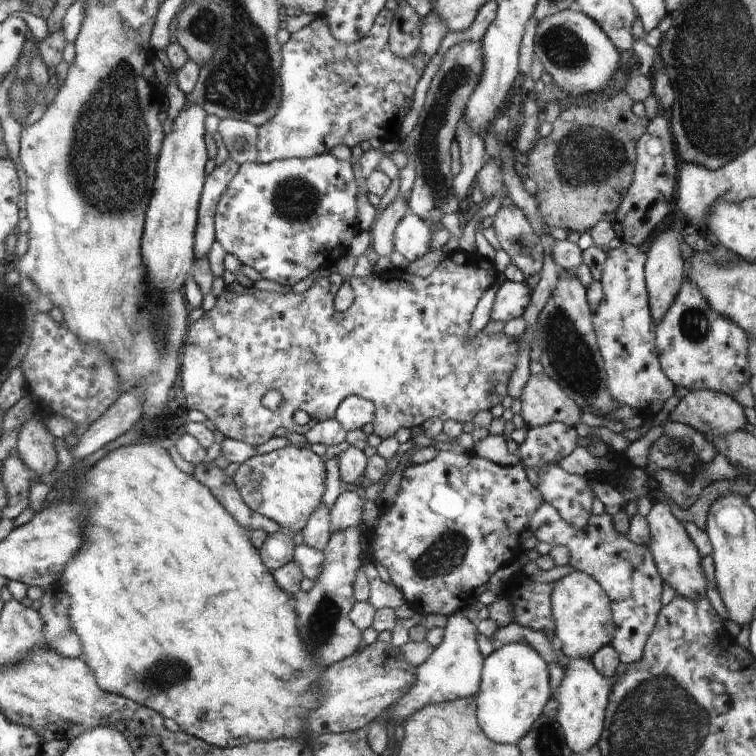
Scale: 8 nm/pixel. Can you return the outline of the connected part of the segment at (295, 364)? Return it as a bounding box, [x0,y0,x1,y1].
[179,254,523,446]

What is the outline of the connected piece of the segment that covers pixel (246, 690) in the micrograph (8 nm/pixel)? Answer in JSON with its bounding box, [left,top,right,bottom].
[55,442,328,748]

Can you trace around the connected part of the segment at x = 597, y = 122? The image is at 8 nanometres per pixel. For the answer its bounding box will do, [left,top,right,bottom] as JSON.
[523,90,650,234]

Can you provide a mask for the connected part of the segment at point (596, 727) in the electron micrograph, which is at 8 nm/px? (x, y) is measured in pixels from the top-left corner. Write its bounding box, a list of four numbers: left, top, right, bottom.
[554,658,621,753]

